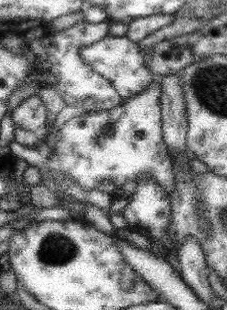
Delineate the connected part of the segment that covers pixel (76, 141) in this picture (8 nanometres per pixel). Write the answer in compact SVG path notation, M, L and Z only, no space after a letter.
M154 78L144 92L122 100L120 106L66 120L54 134L48 136L48 146L52 144L54 150L46 156L46 166L68 176L82 190L100 190L112 194L114 198L130 198L138 176L152 176L162 190L168 194L174 192L178 180L174 160L162 140L160 84L160 78Z

